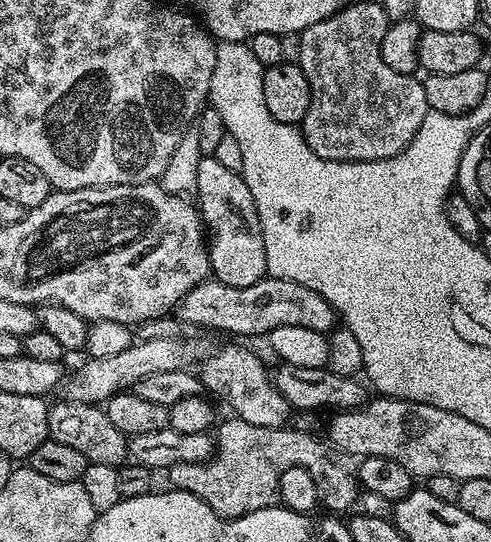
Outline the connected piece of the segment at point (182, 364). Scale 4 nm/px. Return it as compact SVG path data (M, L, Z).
M149 336L145 341L137 340L118 355L109 355L106 359L85 360L85 365L73 377L71 374L67 378L62 389L63 396L67 400L78 403L100 405L116 393L122 393L134 387L137 382L146 379L146 375L154 375L157 371L191 370L213 352L214 345L211 345L203 336L163 337L162 339Z

